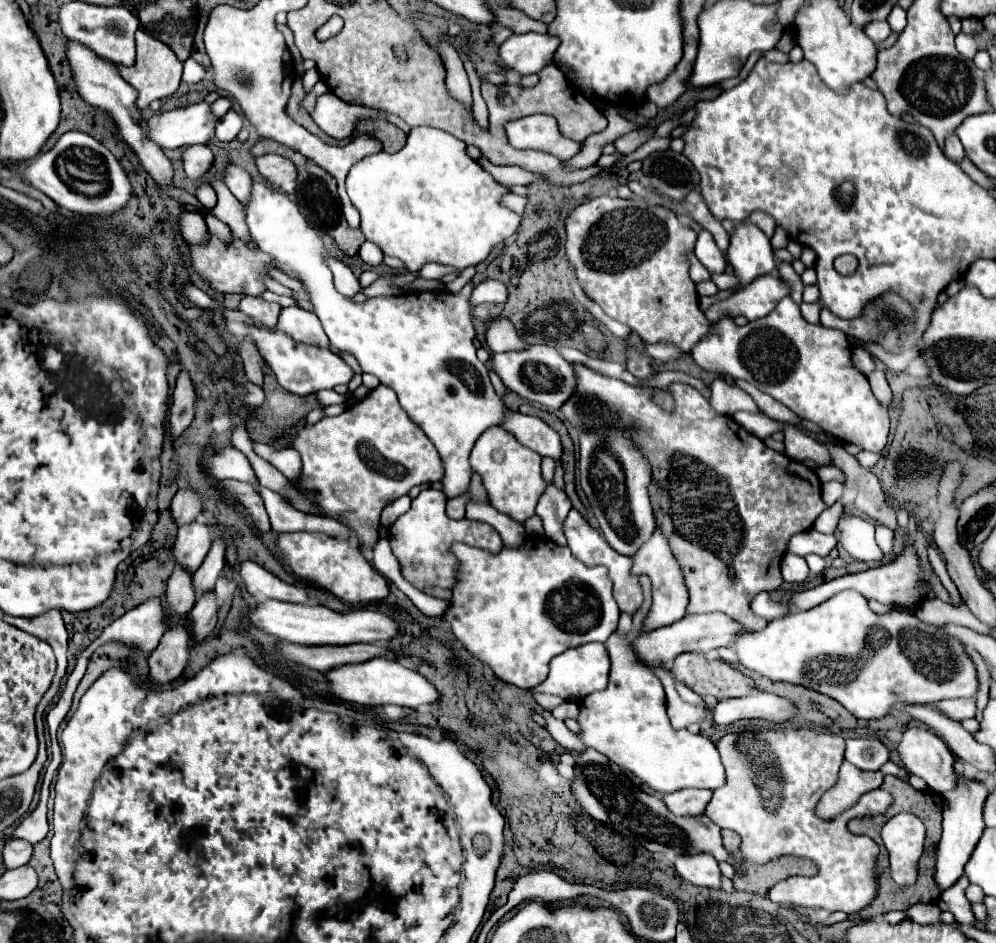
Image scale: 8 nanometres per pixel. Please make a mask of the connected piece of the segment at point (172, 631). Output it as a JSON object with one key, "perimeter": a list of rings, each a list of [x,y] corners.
{"perimeter":[[[186,625],[170,627],[160,639],[160,645],[150,653],[150,677],[160,685],[180,677],[190,657],[190,649],[190,629]]]}

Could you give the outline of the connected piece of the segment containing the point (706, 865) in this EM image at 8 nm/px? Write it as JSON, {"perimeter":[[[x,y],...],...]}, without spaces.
{"perimeter":[[[708,853],[678,855],[676,857],[676,871],[682,879],[690,881],[692,885],[720,889],[722,873],[720,873],[716,859],[712,859],[712,855],[708,855]]]}

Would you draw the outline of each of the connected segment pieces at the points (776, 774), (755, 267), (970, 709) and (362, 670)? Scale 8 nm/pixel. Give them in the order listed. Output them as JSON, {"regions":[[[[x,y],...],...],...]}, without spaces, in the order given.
{"regions":[[[[770,729],[770,731],[754,731],[754,733],[732,733],[724,735],[716,743],[722,763],[726,767],[726,785],[714,791],[712,801],[706,807],[706,815],[720,827],[720,829],[732,829],[742,837],[742,857],[748,863],[768,863],[772,859],[778,859],[782,855],[796,855],[806,857],[816,863],[818,873],[816,877],[790,877],[790,881],[776,883],[768,895],[774,903],[782,905],[794,905],[794,907],[822,907],[828,911],[846,911],[846,913],[858,913],[860,909],[868,907],[878,891],[878,875],[874,871],[876,859],[880,855],[880,847],[870,837],[858,837],[852,835],[846,827],[846,823],[854,817],[866,817],[866,815],[884,815],[894,799],[884,789],[874,789],[860,797],[860,801],[850,807],[848,811],[840,813],[832,821],[822,821],[814,815],[814,807],[818,797],[830,789],[838,779],[838,769],[844,761],[844,749],[846,743],[840,735],[826,735],[816,733],[810,729]]],[[[736,223],[730,233],[728,263],[736,269],[740,285],[748,285],[752,279],[772,273],[776,269],[774,251],[770,239],[752,223]]],[[[950,699],[936,703],[936,707],[954,721],[962,721],[976,715],[976,699]]],[[[374,657],[358,665],[340,665],[328,673],[328,681],[330,681],[330,693],[334,693],[336,697],[370,707],[394,703],[400,707],[416,709],[420,705],[432,705],[440,699],[438,689],[424,675],[386,657]]]]}

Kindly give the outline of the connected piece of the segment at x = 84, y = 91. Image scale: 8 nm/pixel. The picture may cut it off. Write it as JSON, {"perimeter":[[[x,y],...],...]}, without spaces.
{"perimeter":[[[70,41],[68,43],[68,51],[66,57],[72,65],[74,71],[74,81],[78,87],[78,93],[82,95],[82,99],[94,107],[100,107],[104,111],[108,111],[112,115],[112,119],[118,125],[118,131],[122,135],[122,139],[134,149],[134,153],[140,157],[140,163],[144,165],[144,169],[152,175],[152,179],[156,183],[160,183],[162,187],[172,185],[172,175],[174,175],[174,167],[172,161],[164,155],[164,151],[160,151],[160,147],[156,147],[150,139],[148,139],[148,123],[142,115],[142,111],[136,107],[136,97],[138,91],[126,83],[122,79],[122,75],[118,73],[116,67],[112,67],[108,61],[102,61],[100,57],[92,55],[92,51],[88,51],[88,47]]]}

